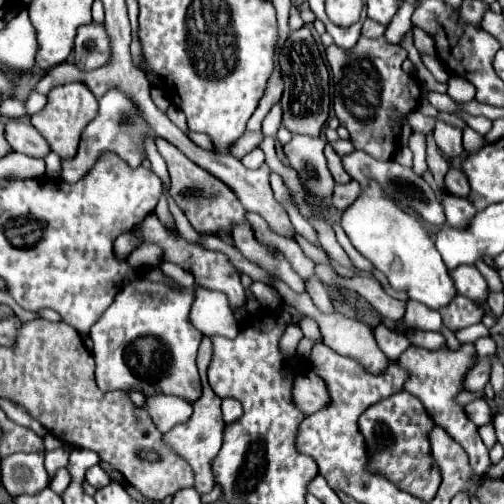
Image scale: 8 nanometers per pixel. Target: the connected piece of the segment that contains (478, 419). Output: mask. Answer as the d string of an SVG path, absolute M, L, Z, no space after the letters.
M477 398L477 400L469 402L467 406L463 406L463 410L465 410L465 414L467 414L477 426L487 424L489 418L491 418L491 414L489 414L489 406L487 406L487 402L485 402L483 398Z

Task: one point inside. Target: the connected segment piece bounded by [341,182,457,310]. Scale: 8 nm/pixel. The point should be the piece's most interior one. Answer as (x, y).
(396, 243)

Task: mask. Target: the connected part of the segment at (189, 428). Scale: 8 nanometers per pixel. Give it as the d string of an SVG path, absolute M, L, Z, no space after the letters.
M203 340L201 350L199 350L199 356L197 356L197 368L199 368L199 374L201 374L203 392L201 392L201 396L193 402L193 414L191 414L189 422L177 424L175 428L171 428L169 432L163 434L163 442L165 442L169 448L173 448L173 452L177 452L177 456L181 456L183 460L187 460L189 466L193 468L193 472L195 472L195 484L193 484L193 488L195 488L199 494L211 492L211 484L215 484L215 482L213 482L213 472L211 472L211 460L217 456L217 452L219 452L219 448L221 448L221 442L223 442L223 428L225 428L225 422L221 420L221 398L209 388L209 382L207 382L209 360L213 360L213 350L211 350L211 346L209 346L209 340Z

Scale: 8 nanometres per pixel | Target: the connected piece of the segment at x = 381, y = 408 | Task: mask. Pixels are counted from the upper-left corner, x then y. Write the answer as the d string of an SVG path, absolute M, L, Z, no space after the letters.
M405 390L377 402L359 418L359 430L369 454L369 470L385 476L397 488L417 496L419 500L433 500L441 484L441 470L433 460L429 444L429 432L433 428L435 424L427 416L423 404Z

